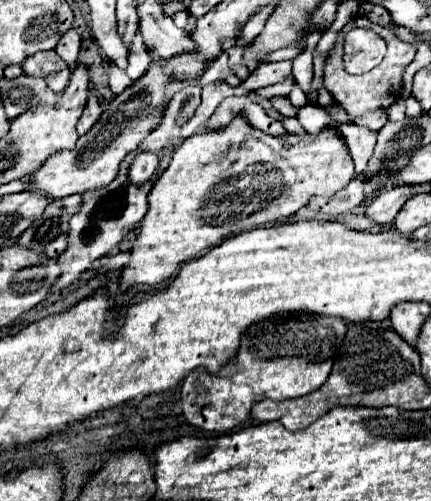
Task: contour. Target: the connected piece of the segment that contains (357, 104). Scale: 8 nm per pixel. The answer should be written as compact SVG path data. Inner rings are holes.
M355 16L351 18L345 28L341 30L339 38L337 38L337 44L335 48L329 52L327 56L327 66L325 66L325 88L331 92L331 96L335 100L339 100L339 104L349 112L349 116L363 116L367 112L375 112L375 110L387 110L399 96L401 96L401 86L403 86L403 72L405 68L411 64L415 56L415 50L399 40L393 38L391 30L389 28L383 28L383 26L377 26L373 22L369 22L365 16ZM351 28L369 28L373 32L377 32L385 42L387 42L387 54L383 58L383 62L379 66L375 66L373 70L365 72L365 74L359 74L359 76L353 76L353 74L347 74L345 66L343 66L343 38L345 34L351 30Z

